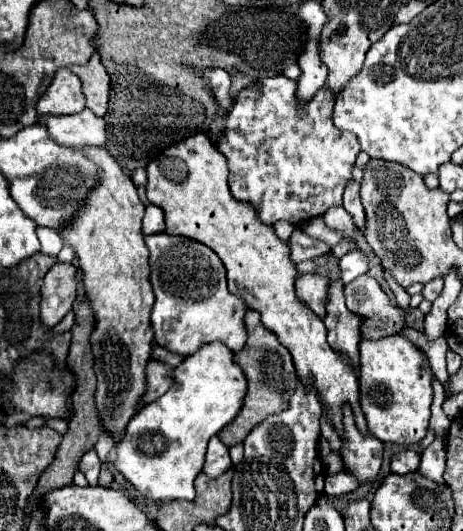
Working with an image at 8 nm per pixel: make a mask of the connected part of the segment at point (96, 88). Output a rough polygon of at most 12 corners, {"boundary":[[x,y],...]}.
{"boundary":[[93,54],[85,66],[69,66],[87,108],[105,116],[111,78]]}

